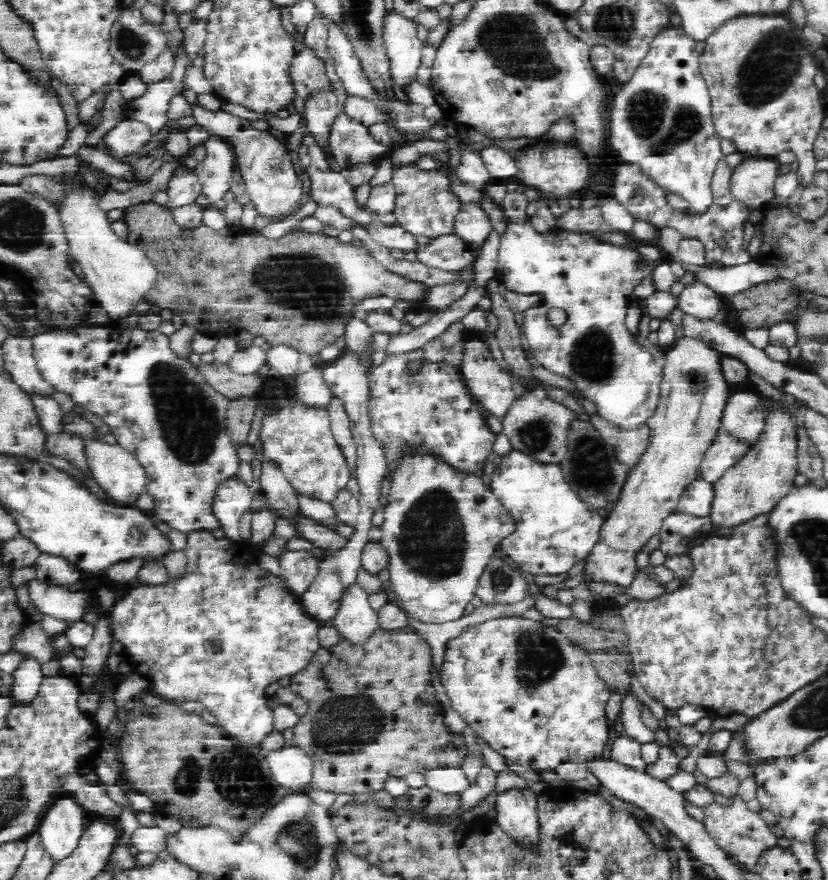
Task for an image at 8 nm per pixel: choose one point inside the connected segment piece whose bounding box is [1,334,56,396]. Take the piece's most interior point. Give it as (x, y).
(19, 360)

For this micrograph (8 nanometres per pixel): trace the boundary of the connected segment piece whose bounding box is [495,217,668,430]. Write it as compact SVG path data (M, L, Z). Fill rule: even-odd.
M530 217L525 221L508 220L500 235L495 279L505 285L507 291L526 295L533 300L531 306L522 312L522 325L533 358L552 374L568 378L580 394L596 405L596 412L604 420L624 430L646 423L660 400L663 366L630 334L625 319L627 308L634 304L634 288L638 282L667 259L660 260L652 267L640 267L636 251L628 246L598 240L590 232L570 232L555 227L540 233L532 226ZM552 308L566 312L568 318L562 326L550 324L548 310Z

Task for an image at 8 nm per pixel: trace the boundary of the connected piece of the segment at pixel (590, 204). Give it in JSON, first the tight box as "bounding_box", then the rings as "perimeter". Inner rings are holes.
{"bounding_box":[580,194,635,236],"perimeter":[[[594,194],[581,199],[580,208],[590,210],[590,208],[599,208],[602,213],[602,218],[608,226],[612,227],[614,232],[623,232],[628,236],[632,232],[635,220],[630,216],[630,213],[619,202],[616,202],[611,196],[598,197]]]}

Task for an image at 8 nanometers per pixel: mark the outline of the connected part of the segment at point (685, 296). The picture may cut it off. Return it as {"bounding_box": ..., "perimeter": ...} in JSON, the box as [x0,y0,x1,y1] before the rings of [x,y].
{"bounding_box":[678,281,722,320],"perimeter":[[[700,281],[685,284],[678,298],[678,307],[700,320],[715,320],[722,298]]]}

